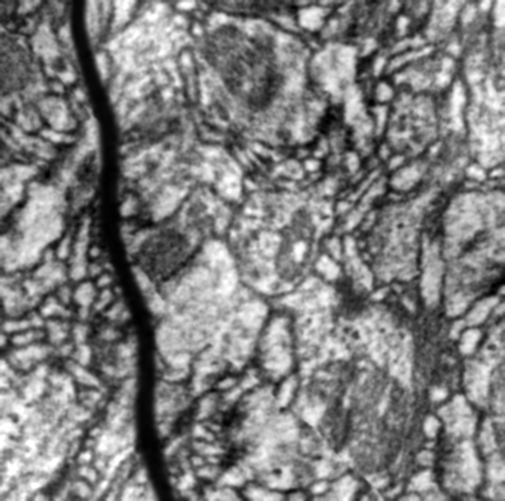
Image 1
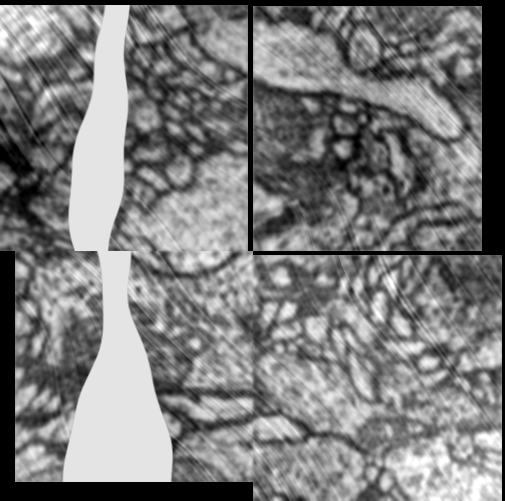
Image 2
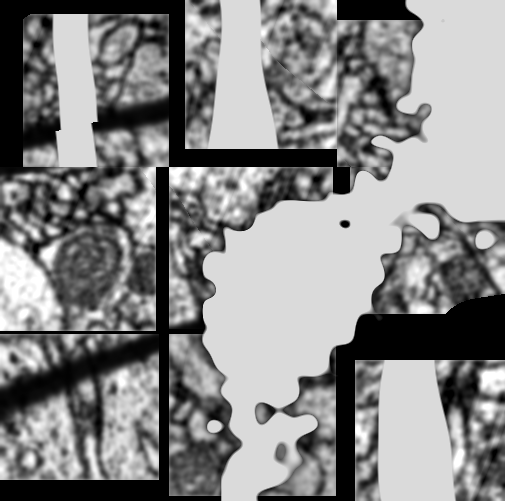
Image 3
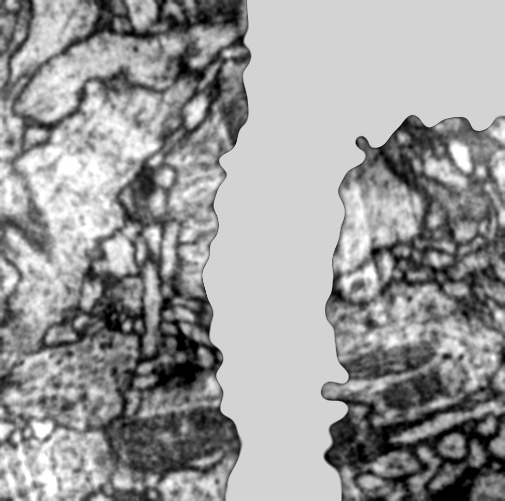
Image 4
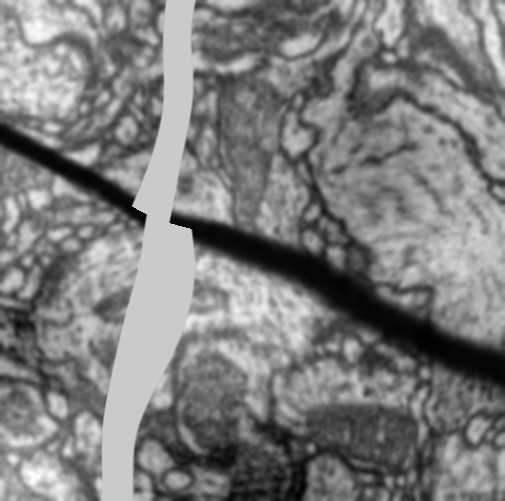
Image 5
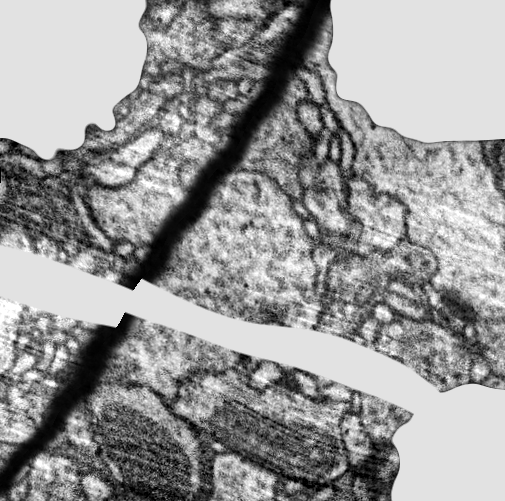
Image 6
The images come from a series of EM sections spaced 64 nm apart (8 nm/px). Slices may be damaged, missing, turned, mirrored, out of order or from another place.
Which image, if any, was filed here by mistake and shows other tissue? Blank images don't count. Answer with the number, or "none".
none

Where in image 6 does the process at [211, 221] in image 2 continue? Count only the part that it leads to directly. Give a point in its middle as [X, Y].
[160, 210]

